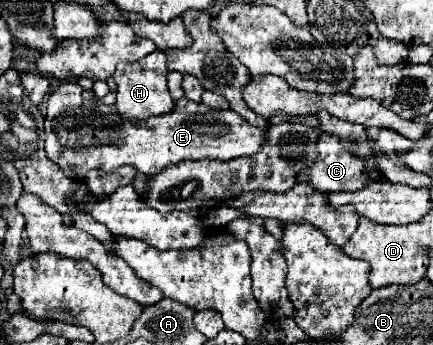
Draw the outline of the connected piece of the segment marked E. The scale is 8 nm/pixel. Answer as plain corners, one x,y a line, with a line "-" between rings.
64,82
58,86
50,98
48,98
48,114
46,114
46,154
48,158
62,168
62,172
68,178
82,180
82,176
88,170
104,170
104,172
114,172
116,168
130,164
138,172
146,176
154,176
160,170
164,170
168,164
176,164
182,160
202,160
202,158
212,158
212,160
234,160
242,156
252,156
260,152
264,140
268,138
268,128
254,128
250,126
242,116
238,116
232,110
212,110
204,104
196,104
188,100
186,96
178,100
178,106
174,112
164,114
164,116
152,116
148,120
124,120
118,116
114,106
98,104
98,102
88,102
82,98
82,88
76,82

